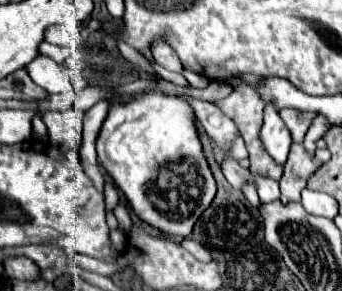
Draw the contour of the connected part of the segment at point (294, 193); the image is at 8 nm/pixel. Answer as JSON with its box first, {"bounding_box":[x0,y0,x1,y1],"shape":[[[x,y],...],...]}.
{"bounding_box":[280,144,320,204],"shape":[[[292,144],[288,162],[284,164],[284,174],[280,178],[282,204],[300,202],[300,192],[306,188],[306,180],[318,170],[318,166],[320,164],[306,154],[302,144]]]}

